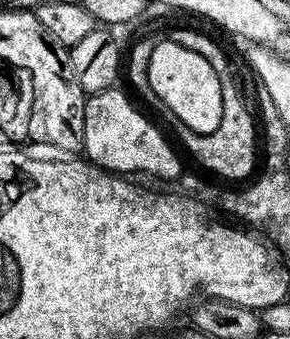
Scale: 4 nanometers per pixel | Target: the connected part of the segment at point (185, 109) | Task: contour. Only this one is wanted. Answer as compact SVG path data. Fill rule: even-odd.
M166 37L153 49L147 73L156 97L160 97L163 108L171 111L177 122L188 125L188 129L201 135L217 129L222 120L220 81L204 57Z

